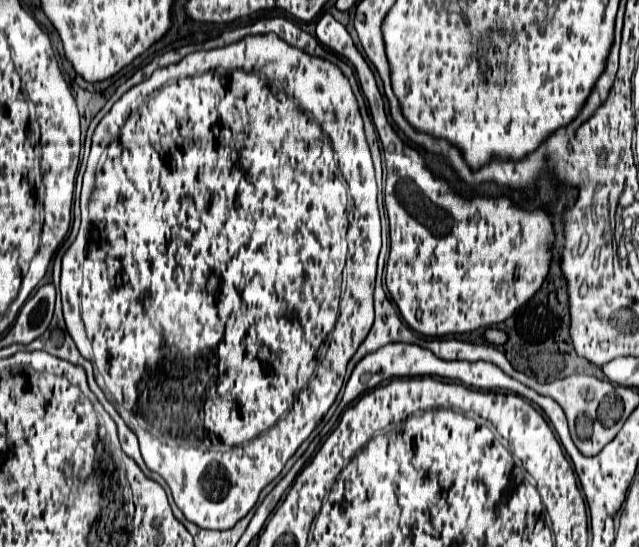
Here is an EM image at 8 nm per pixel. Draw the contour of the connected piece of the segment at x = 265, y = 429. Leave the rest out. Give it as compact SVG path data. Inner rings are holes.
M274 33L248 35L222 49L196 51L186 55L180 63L154 71L154 75L124 93L98 123L83 176L81 225L73 242L75 248L86 247L86 250L71 250L69 247L66 252L70 253L64 253L61 264L64 319L78 351L92 361L100 389L116 405L126 425L136 433L144 463L148 469L164 477L174 503L184 517L198 527L232 529L242 517L246 517L256 505L260 491L280 475L286 461L308 439L342 389L346 365L366 339L374 321L374 279L381 249L377 195L372 156L350 81L328 59L308 55L306 51L302 53L302 49L288 45ZM342 293L348 293L348 301L342 301Z

